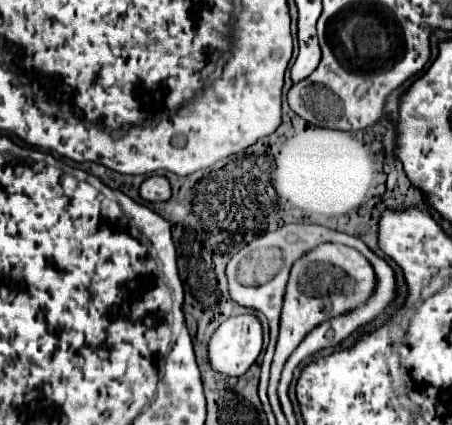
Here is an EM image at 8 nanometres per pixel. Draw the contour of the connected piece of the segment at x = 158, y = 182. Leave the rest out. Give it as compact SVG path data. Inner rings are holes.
M150 176L140 184L140 198L148 202L164 202L170 198L170 184L164 176Z

